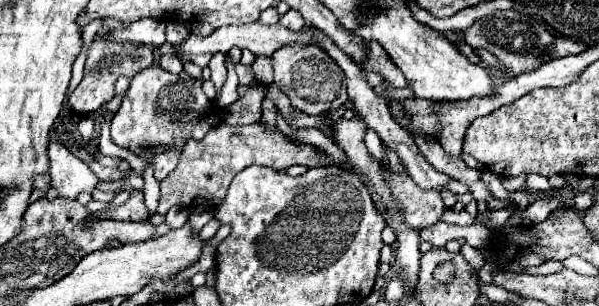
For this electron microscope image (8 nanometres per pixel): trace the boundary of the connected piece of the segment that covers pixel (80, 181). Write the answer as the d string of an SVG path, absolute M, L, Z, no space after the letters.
M51 143L48 156L51 163L51 187L59 191L59 197L77 199L79 193L91 193L99 183L93 171L69 149L61 147L61 143Z

